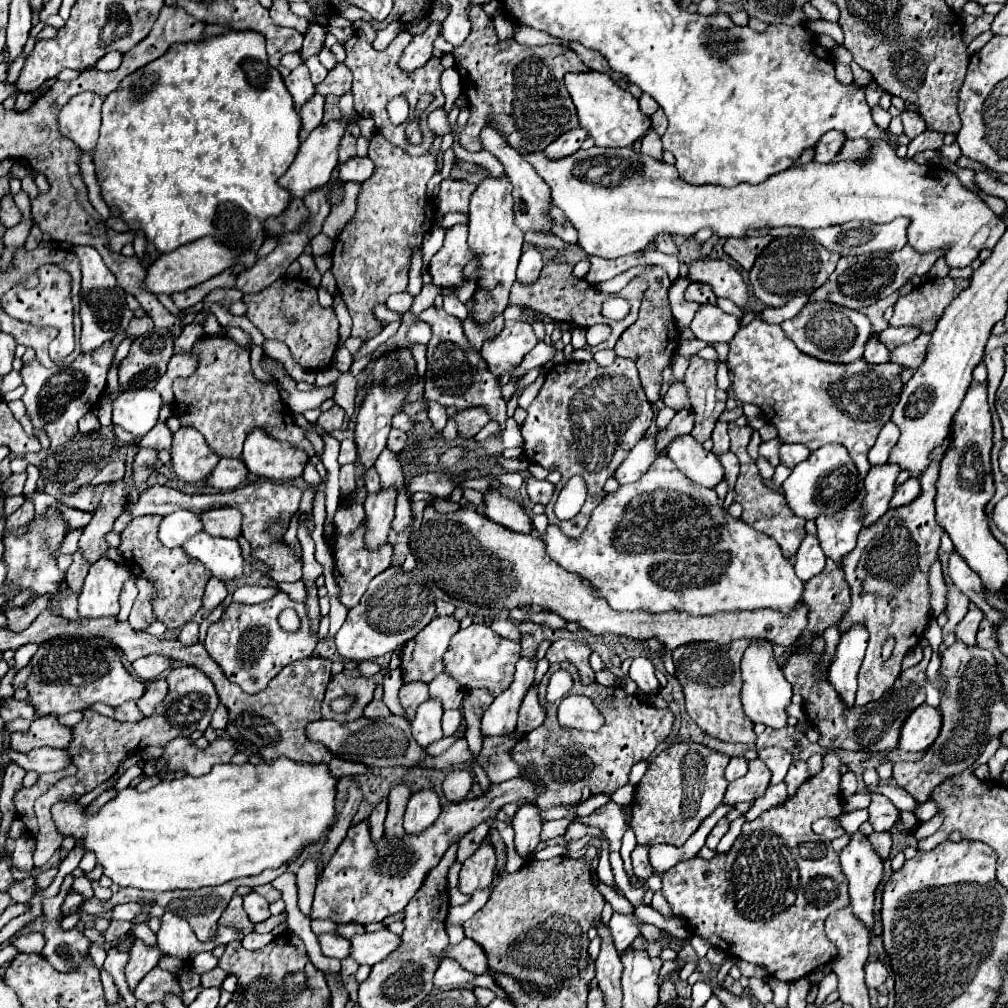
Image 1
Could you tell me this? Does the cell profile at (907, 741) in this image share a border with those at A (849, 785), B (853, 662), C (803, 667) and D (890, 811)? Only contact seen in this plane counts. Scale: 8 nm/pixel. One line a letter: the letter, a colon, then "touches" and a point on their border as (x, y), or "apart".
A: apart
B: apart
C: touches (903, 722)
D: apart

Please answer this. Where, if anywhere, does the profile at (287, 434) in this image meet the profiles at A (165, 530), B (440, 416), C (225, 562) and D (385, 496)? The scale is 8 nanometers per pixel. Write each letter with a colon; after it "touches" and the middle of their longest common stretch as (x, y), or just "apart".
A: apart
B: apart
C: apart
D: apart

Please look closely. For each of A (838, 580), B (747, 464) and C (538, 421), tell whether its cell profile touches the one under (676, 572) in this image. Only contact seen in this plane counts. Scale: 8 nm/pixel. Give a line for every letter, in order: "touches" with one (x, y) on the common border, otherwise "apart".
A: touches (802, 591)
B: touches (767, 535)
C: touches (584, 529)

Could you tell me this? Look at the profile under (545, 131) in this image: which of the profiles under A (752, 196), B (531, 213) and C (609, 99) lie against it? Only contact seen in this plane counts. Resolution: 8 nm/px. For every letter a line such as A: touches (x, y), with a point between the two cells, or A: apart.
A: touches (533, 153)
B: touches (501, 133)
C: touches (570, 95)

